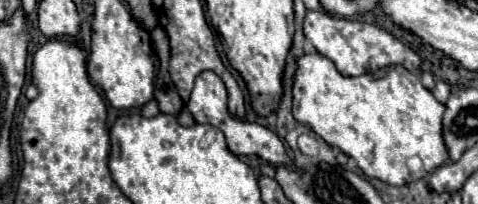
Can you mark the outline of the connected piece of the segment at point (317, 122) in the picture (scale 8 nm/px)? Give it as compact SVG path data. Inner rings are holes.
M317 51L303 53L295 63L297 71L293 75L293 117L299 123L311 127L313 133L319 135L329 147L337 147L345 155L353 157L367 177L381 179L389 185L405 185L429 175L429 171L449 161L445 143L441 139L441 119L445 107L431 95L431 91L421 85L419 77L405 67L387 67L381 69L381 75L363 73L357 77L345 77L325 55ZM413 157L417 157L421 165L409 171L407 161Z

